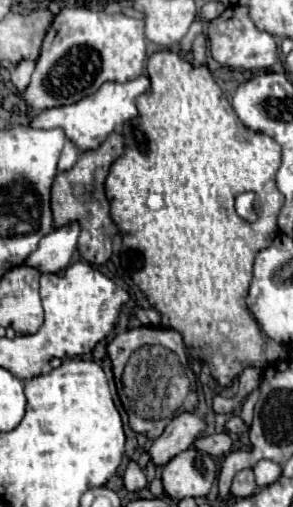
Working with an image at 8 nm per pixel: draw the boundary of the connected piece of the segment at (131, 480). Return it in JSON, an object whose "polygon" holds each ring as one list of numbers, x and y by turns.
{"polygon":[[129,461,123,481,125,481,125,487,129,491,141,491,141,489,147,487,147,477,145,477,145,473,139,469,139,465,135,461]]}

